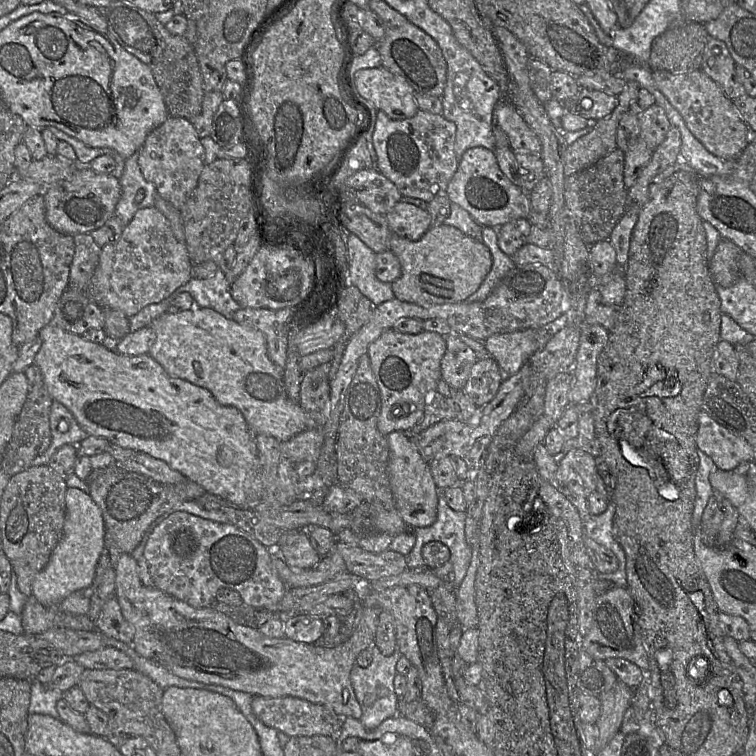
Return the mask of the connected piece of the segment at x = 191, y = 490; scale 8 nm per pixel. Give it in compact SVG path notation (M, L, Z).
M119 464L106 468L88 482L89 495L102 512L106 532L125 554L132 554L158 518L177 504L196 500L206 493L202 486L191 480L162 484L146 475L129 472Z

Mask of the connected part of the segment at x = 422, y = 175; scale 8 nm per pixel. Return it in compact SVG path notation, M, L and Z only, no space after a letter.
M378 110L372 134L375 168L397 187L402 196L430 202L438 195L446 195L447 186L457 171L459 160L455 141L456 125L443 115L419 110L411 118L394 120Z

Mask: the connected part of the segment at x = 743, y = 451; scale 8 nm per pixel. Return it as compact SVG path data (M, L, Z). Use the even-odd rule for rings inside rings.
M701 411L696 436L697 448L709 456L717 468L732 471L742 463L753 463L754 450L742 437L714 421Z

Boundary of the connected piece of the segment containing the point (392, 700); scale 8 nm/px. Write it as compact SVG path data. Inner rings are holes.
M375 644L371 645L371 652L372 662L368 667L362 668L354 664L350 671L350 681L362 710L359 720L367 730L376 729L384 720L398 713L399 698L394 691L394 677L397 674L396 663L402 656L398 649L393 654L384 656Z

